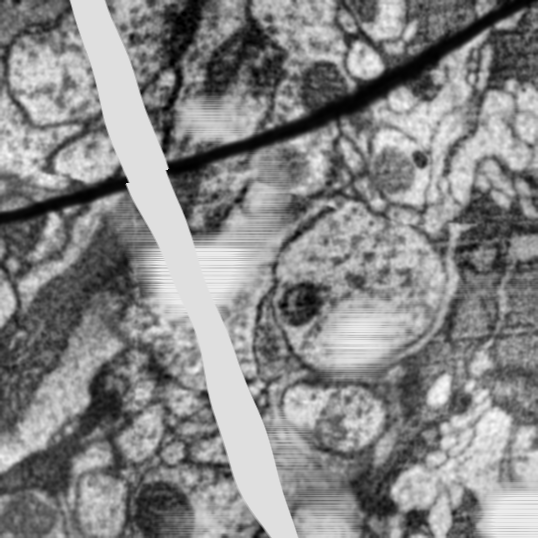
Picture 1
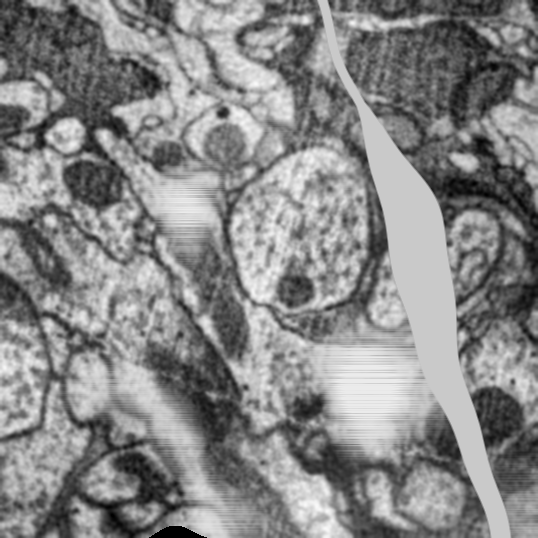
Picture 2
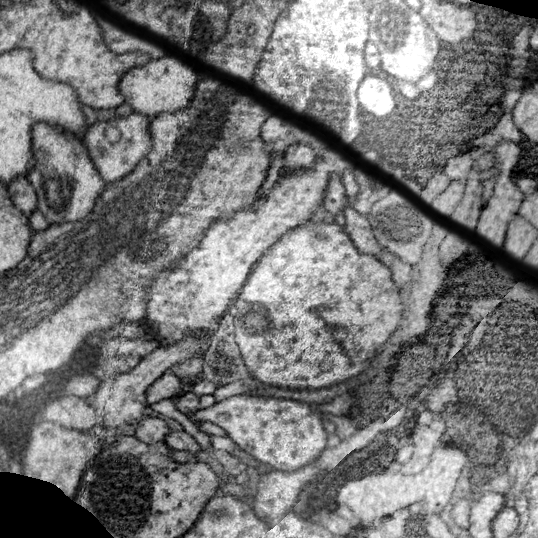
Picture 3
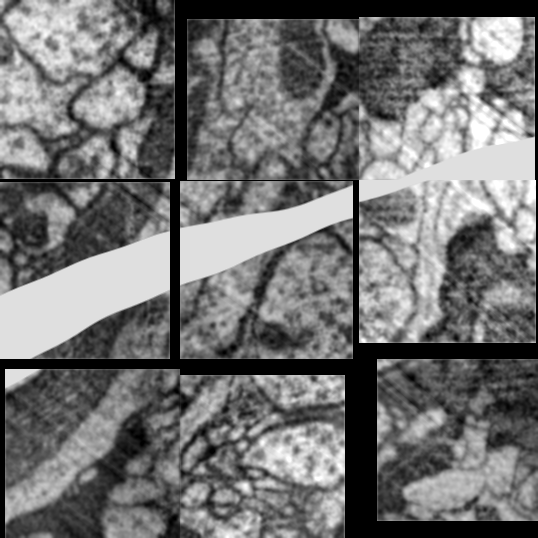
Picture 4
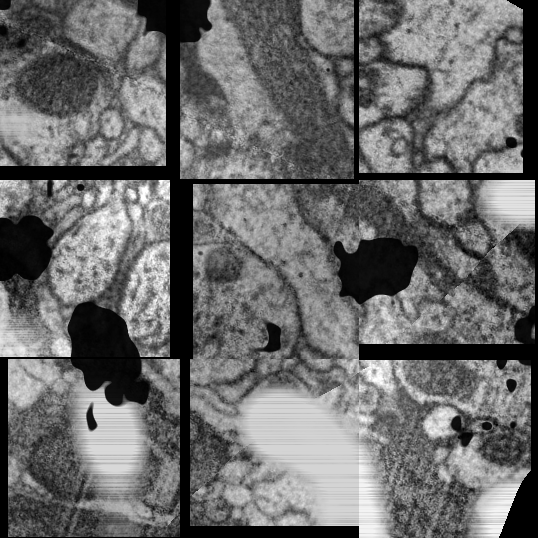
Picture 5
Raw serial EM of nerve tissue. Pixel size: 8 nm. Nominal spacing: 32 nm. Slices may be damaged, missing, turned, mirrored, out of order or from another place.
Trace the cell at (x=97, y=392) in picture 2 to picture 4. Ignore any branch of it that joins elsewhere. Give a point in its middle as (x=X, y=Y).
(x=122, y=96)

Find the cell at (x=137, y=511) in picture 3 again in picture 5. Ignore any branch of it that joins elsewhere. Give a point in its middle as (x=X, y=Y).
(x=46, y=100)

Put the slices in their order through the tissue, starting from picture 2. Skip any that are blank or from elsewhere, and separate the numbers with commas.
2, 1, 5, 3, 4

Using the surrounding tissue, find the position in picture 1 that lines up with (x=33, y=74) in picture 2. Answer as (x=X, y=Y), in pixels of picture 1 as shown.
(x=412, y=16)

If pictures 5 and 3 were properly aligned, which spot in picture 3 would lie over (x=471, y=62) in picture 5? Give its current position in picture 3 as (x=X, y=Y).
(x=16, y=78)

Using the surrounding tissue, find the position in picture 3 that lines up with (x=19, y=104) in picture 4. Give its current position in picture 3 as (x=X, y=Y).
(x=72, y=62)

